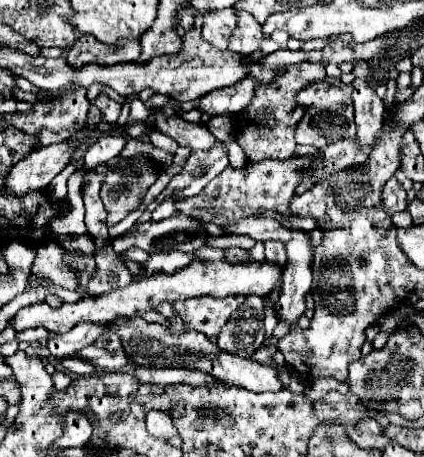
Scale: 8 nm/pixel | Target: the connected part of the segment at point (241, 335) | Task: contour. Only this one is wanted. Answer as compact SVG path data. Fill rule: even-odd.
M248 297L248 303L232 313L218 335L218 347L226 353L250 357L264 341L264 311L260 297Z

